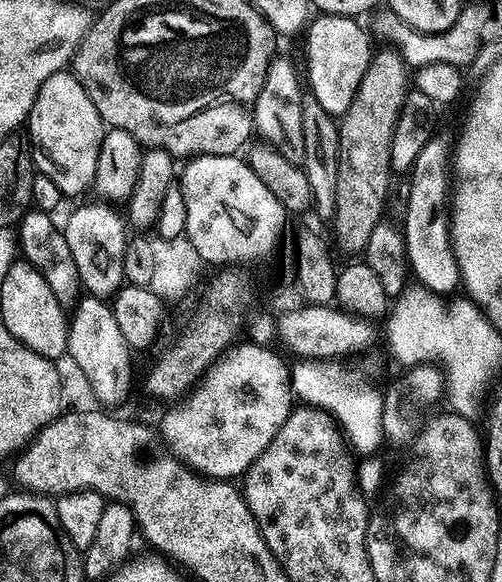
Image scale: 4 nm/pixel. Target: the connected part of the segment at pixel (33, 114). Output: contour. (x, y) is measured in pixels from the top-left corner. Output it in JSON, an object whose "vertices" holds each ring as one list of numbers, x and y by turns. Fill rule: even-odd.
{"vertices":[[62,71,51,75,39,87,39,95,27,118,27,136,33,150,36,172,47,175,66,198,77,197,94,188,97,164,101,154,101,140,107,126,101,120,89,92,78,83,72,72]]}

